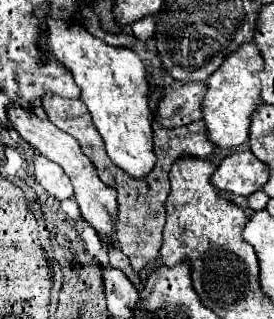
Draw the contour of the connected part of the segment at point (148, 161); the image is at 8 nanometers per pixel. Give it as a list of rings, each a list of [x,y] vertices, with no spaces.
[[[46,18],[46,42],[48,42],[48,52],[70,70],[76,86],[80,88],[80,100],[86,104],[92,122],[96,130],[100,132],[106,152],[110,160],[120,166],[124,172],[128,172],[134,178],[144,178],[156,162],[156,156],[152,154],[152,114],[148,108],[148,82],[146,82],[146,72],[144,64],[140,62],[138,54],[132,52],[130,48],[120,48],[120,46],[110,46],[98,38],[94,38],[84,26],[78,24],[68,24],[64,20],[56,18]]]

